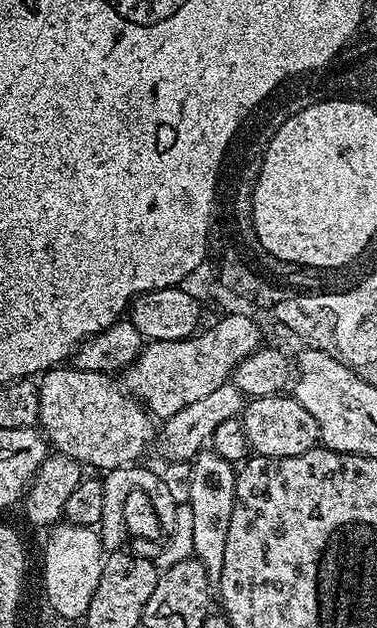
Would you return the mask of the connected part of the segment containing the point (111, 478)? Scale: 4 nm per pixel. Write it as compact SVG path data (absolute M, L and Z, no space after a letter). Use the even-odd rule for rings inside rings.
M130 465L106 472L102 478L102 483L103 517L99 524L102 546L106 550L117 551L129 543L134 554L155 559L163 543L169 539L169 534L174 529L174 513L176 511L176 504L172 496L170 496L167 485L165 485L163 479L157 473L154 474L151 471L141 468L141 465ZM129 481L133 483L133 487L143 493L143 501L131 501L131 503L129 503L129 496L127 496L127 501L125 501L123 511L121 511L121 485L123 485L125 495L127 495L127 491L129 491ZM145 508L151 516L155 517L155 526L153 526L155 541L151 545L144 545L142 542L145 539L147 531L138 529L142 526L142 513ZM125 511L127 511L127 513L125 513ZM121 517L123 517L123 523L121 523ZM126 523L131 523L131 525L135 527L130 542L128 542L127 538L125 538L125 533L123 533Z

